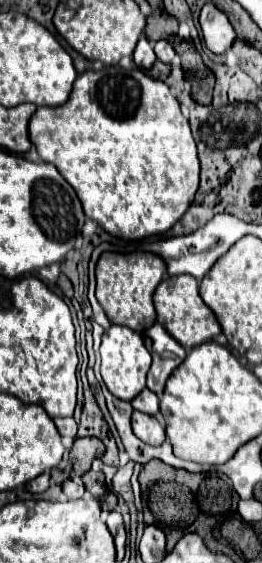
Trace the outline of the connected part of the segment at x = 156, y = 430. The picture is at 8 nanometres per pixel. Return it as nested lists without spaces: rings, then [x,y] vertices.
[[[140,411],[132,413],[132,429],[134,429],[134,435],[148,445],[160,445],[166,439],[164,425],[156,417]]]

